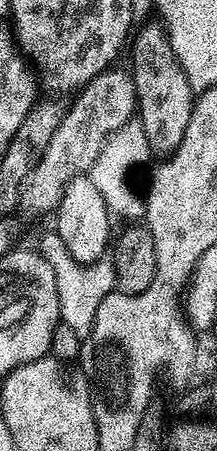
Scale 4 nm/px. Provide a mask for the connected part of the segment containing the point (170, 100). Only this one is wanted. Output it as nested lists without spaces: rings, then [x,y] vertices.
[[[153,21],[133,31],[129,47],[130,62],[134,65],[134,91],[138,97],[136,118],[142,123],[144,136],[148,136],[151,151],[158,156],[169,156],[184,138],[184,128],[188,128],[188,120],[192,116],[196,91],[188,84],[188,76],[184,76],[184,68],[180,60],[176,60],[176,52],[172,52],[165,26],[161,21]]]

